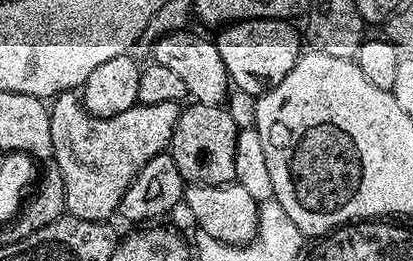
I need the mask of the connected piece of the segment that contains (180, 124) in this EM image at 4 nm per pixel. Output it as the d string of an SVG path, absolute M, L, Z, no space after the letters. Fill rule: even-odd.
M189 103L182 108L179 119L175 123L173 138L167 151L175 159L175 167L179 167L179 175L183 175L183 179L189 185L231 185L235 181L235 143L238 132L235 119L231 119L228 108L224 104Z

